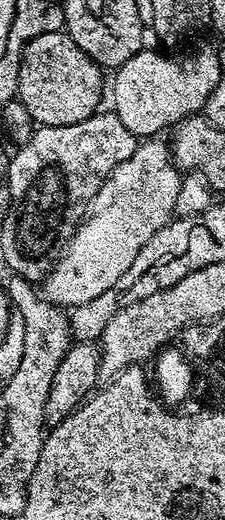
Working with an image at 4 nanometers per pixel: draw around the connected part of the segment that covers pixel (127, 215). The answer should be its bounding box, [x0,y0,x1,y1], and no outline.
[40,138,182,310]

